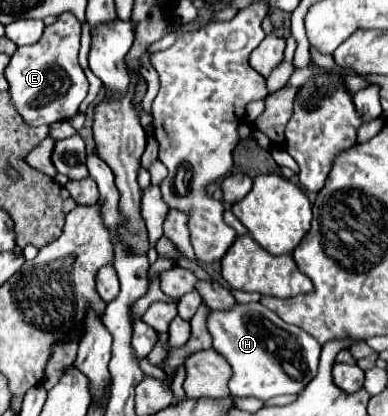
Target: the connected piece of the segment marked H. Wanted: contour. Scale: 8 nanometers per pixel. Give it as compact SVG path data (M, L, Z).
M261 302L237 304L231 310L213 310L207 320L213 348L231 364L233 378L229 390L237 398L253 396L269 400L281 394L299 394L317 374L321 344L287 322Z

